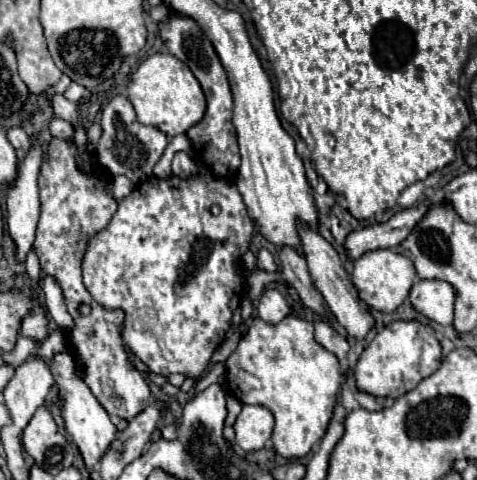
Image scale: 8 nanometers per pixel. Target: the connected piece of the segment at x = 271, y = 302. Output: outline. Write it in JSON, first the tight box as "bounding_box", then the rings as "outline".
{"bounding_box":[258,289,290,323],"outline":[[[264,289],[262,297],[260,297],[260,303],[258,303],[258,315],[264,319],[264,321],[270,321],[270,323],[278,323],[282,321],[286,315],[290,313],[290,305],[288,301],[284,299],[284,295],[278,291],[278,289]]]}

